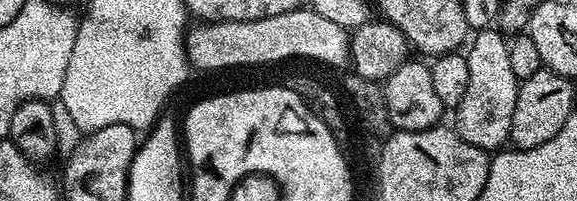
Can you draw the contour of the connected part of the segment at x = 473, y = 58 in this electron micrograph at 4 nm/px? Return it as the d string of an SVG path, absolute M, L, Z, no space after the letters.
M482 29L475 35L478 36L475 39L473 36L468 43L470 51L465 52L468 61L468 90L456 109L456 130L460 138L468 141L468 145L476 145L476 149L494 153L505 148L510 138L520 75L514 72L510 47L506 44L507 36L501 30Z

